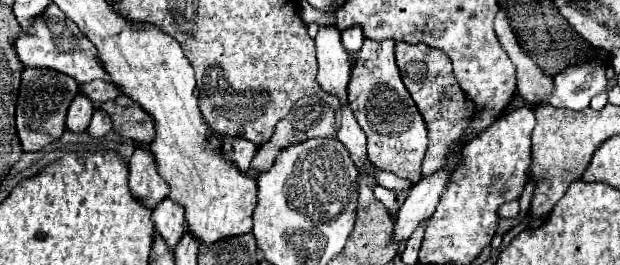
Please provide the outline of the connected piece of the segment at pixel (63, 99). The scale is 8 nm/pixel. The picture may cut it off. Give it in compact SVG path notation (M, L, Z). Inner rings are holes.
M26 67L22 73L22 85L16 105L16 131L22 151L40 151L46 145L58 141L66 129L66 111L72 99L78 95L78 83L54 69Z

